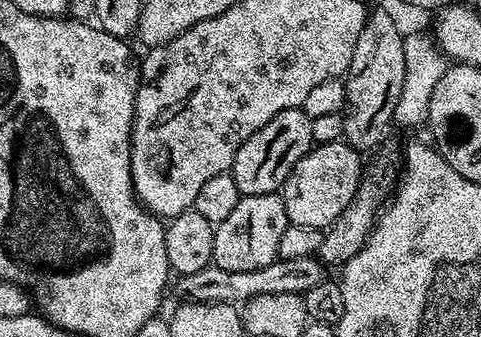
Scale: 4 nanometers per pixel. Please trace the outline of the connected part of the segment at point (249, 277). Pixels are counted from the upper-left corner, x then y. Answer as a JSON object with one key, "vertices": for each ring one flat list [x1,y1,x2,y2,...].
{"vertices":[[277,257,270,265,262,269,250,269,246,273,230,273,230,269,218,269,215,265,209,265,206,269,198,269,198,273,179,276,175,283,184,297,196,301,243,305,250,297,258,297,262,293,303,294,308,288,323,282,327,275,327,266,319,258,298,257,297,260,286,261]]}

